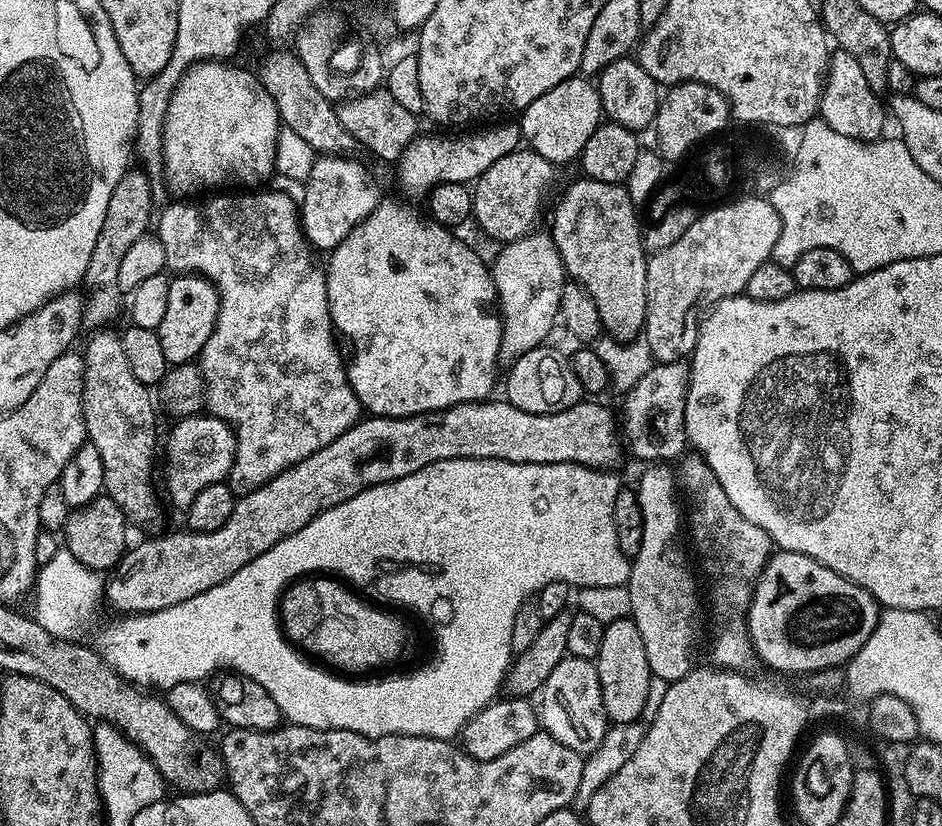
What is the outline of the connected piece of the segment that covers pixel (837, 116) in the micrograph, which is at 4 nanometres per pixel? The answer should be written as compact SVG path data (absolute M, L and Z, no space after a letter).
M843 50L833 51L820 98L819 119L826 121L830 130L838 130L838 134L846 134L846 138L879 140L885 135L886 108L885 105L884 108L880 105L875 91L877 89L874 84L867 80L859 62L851 54Z

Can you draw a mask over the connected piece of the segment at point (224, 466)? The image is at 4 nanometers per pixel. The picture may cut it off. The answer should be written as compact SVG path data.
M211 414L181 416L175 423L168 450L168 494L174 507L186 510L198 498L198 490L231 477L232 463L236 461L236 434L227 420Z

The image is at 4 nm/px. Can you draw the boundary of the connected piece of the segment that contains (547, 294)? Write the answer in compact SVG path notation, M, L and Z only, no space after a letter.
M540 232L525 234L519 240L505 243L501 252L495 255L490 264L490 275L494 289L495 303L500 303L498 315L502 321L500 330L500 360L511 362L526 350L539 348L545 343L544 340L552 332L552 327L557 327L560 314L560 299L566 283L564 264L560 261L560 252L551 235Z

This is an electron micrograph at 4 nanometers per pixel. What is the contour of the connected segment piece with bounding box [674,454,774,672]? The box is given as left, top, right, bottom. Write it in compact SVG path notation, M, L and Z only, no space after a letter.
M684 454L684 455L680 456L678 463L675 465L675 468L674 468L674 475L676 478L676 483L678 485L679 491L682 493L683 499L686 501L686 504L687 504L686 499L688 499L688 504L690 507L692 507L692 536L694 539L696 539L696 552L698 555L700 555L700 568L702 571L704 571L705 578L708 579L708 600L707 600L707 596L706 596L706 608L709 608L709 610L712 611L712 660L711 660L711 663L713 665L715 665L715 667L717 667L717 668L726 668L733 672L744 672L745 670L748 670L748 667L751 666L752 660L753 660L753 664L754 664L754 653L752 650L752 640L749 639L749 637L748 637L748 624L746 621L746 615L748 612L749 605L752 604L753 587L755 585L757 578L760 577L760 572L764 569L765 565L768 564L768 557L772 555L772 553L774 551L774 545L773 545L772 539L770 539L769 536L766 534L766 532L764 530L762 530L762 526L754 526L754 522L750 522L750 518L746 518L745 516L743 516L738 511L738 509L736 509L736 507L734 507L734 505L732 505L732 503L730 502L730 498L726 498L726 490L722 490L722 486L718 482L718 480L716 478L714 478L714 474L710 470L708 463L706 463L706 461L704 459L702 459L698 454L691 454L691 455L692 456L690 456L690 454Z

